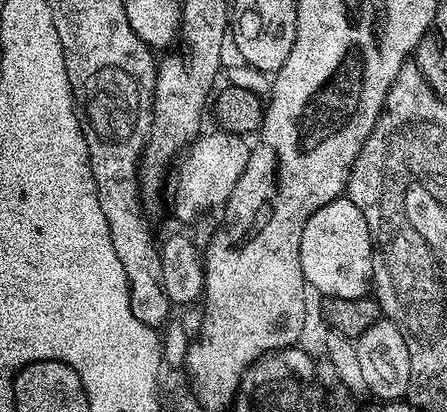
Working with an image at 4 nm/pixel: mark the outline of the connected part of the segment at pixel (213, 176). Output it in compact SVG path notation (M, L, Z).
M218 132L216 136L203 135L193 141L179 163L180 172L174 192L174 212L178 219L190 222L200 214L212 209L219 209L228 201L230 192L237 186L238 177L245 171L246 160L249 159L250 146L241 135L226 135Z

